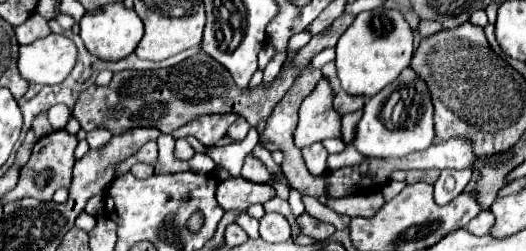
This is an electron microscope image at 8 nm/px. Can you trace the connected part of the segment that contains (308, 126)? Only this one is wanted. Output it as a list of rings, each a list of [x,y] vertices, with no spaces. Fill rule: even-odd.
[[[321,78],[315,90],[299,108],[299,124],[295,130],[295,146],[305,148],[327,138],[341,140],[341,116],[333,108],[335,92],[327,78]]]

